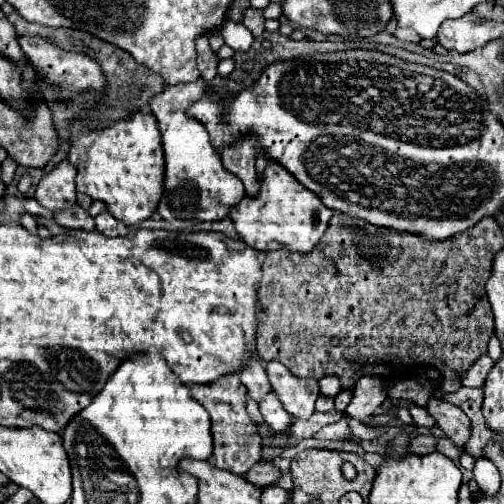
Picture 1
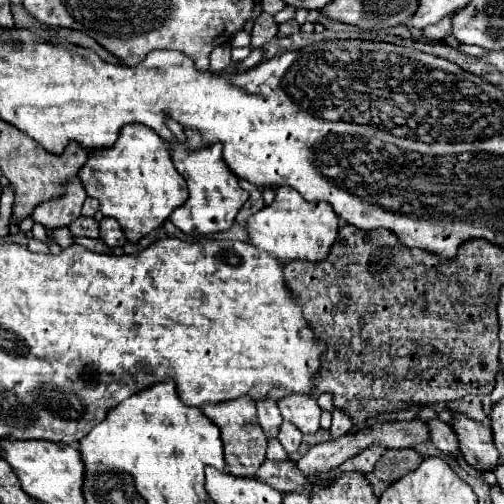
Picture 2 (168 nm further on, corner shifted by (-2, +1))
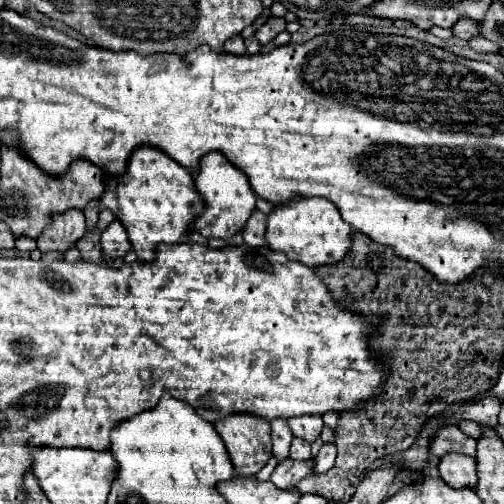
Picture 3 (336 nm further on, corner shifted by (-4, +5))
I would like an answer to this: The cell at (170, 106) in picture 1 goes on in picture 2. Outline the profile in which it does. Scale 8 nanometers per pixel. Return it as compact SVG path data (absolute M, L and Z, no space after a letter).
M167 120L167 122L169 122L169 128L173 130L173 134L177 136L177 142L171 144L171 158L189 188L189 200L171 214L171 222L185 234L203 234L205 236L205 234L229 230L231 224L235 222L237 212L247 202L249 194L239 186L239 178L233 172L229 172L227 164L223 162L221 144L213 144L213 146L189 152L189 150L185 150L185 144L183 144L183 140L185 140L183 126L177 126L177 122L173 122L173 120Z

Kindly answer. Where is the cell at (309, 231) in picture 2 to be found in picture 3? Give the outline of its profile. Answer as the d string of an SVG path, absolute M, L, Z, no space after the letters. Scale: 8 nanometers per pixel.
M297 196L289 202L275 206L267 218L265 242L271 250L285 252L287 260L301 262L305 266L323 266L343 260L351 248L351 226L341 220L335 204L323 198Z

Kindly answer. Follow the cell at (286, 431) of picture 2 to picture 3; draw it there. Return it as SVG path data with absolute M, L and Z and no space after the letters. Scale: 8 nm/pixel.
M293 438L291 442L291 458L297 458L297 460L307 460L311 458L311 448L309 448L309 442L307 440L301 440L301 438Z

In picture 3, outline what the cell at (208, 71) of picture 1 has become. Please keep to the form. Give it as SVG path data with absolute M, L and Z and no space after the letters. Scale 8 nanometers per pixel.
M233 36L231 40L227 40L227 44L223 46L223 50L225 50L227 54L235 54L235 56L245 54L245 44L243 44L243 38L241 38L241 36Z

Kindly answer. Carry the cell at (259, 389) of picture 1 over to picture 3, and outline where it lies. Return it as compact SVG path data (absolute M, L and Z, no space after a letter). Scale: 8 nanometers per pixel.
M271 420L271 440L273 440L273 454L281 462L289 456L289 444L293 440L291 428L287 420Z

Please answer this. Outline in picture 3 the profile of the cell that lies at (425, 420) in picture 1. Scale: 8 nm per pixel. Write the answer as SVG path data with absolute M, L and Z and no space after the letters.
M449 452L441 458L439 464L439 476L447 480L447 484L453 484L455 488L463 486L475 486L475 460L467 454Z

